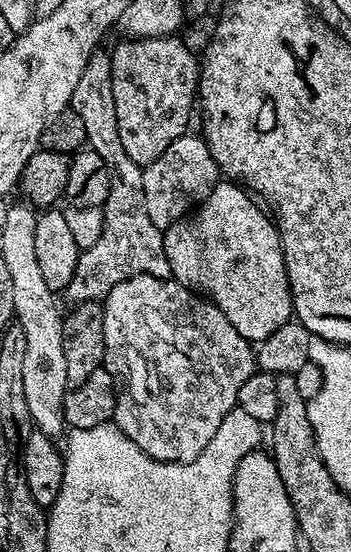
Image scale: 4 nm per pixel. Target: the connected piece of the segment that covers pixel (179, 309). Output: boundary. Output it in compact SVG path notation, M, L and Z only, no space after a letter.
M135 275L131 279L118 283L107 294L107 298L102 300L102 305L103 316L105 317L105 357L103 358L103 366L107 368L107 371L118 384L114 426L118 428L122 435L129 437L129 441L133 441L133 445L137 445L137 449L141 449L146 455L162 463L188 463L197 457L201 457L205 445L209 445L209 441L213 441L213 433L217 433L217 429L221 429L221 421L225 421L229 412L236 410L241 387L257 371L257 355L252 344L245 337L241 337L241 333L237 333L237 329L233 329L229 317L225 317L225 313L221 313L221 309L217 309L215 303L202 294L181 286L171 277L158 279L152 275Z

